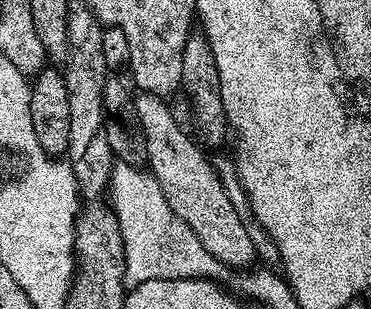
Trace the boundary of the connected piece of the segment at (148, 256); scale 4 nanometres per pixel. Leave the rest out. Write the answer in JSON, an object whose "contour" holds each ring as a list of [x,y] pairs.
{"contour":[[[120,161],[111,174],[109,205],[119,218],[127,260],[126,281],[132,287],[145,284],[145,280],[214,279],[219,276],[215,274],[224,273],[223,263],[205,249],[184,222],[176,219],[150,169]]]}

